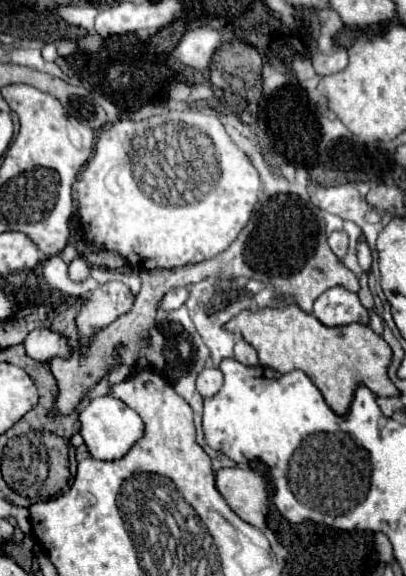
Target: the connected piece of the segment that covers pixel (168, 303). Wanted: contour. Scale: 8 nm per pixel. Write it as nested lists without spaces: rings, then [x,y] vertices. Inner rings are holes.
[[[184,287],[172,289],[170,293],[166,293],[166,295],[164,295],[164,299],[160,301],[160,307],[162,307],[162,309],[166,309],[166,311],[178,309],[178,307],[182,307],[182,305],[186,303],[188,295],[190,295],[190,293],[188,293],[188,289],[184,289]]]

